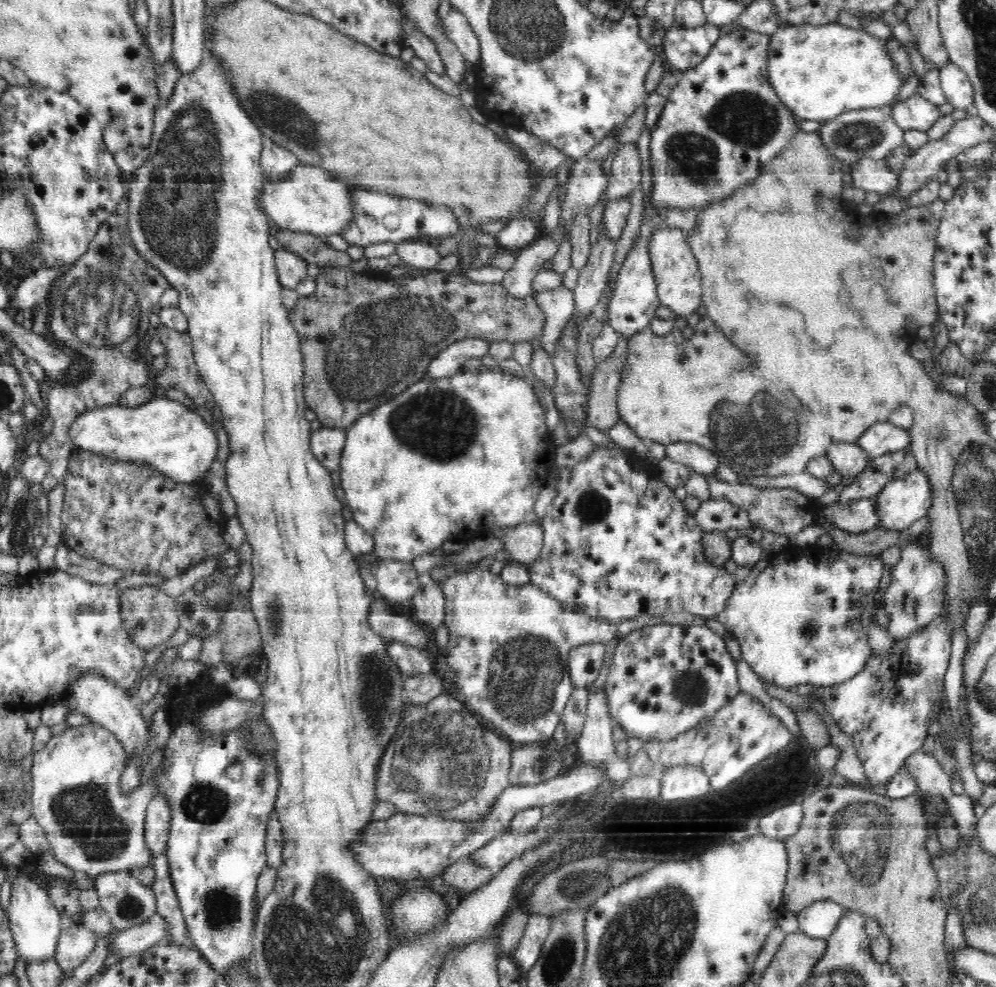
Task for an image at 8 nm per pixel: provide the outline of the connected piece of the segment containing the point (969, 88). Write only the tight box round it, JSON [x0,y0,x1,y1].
[938,63,974,111]

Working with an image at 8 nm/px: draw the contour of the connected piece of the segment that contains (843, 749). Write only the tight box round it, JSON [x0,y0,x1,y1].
[832,728,868,788]

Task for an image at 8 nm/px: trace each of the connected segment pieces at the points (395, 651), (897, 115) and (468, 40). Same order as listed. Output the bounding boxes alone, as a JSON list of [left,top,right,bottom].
[[385,641,434,677],[890,93,942,132],[443,6,480,68]]

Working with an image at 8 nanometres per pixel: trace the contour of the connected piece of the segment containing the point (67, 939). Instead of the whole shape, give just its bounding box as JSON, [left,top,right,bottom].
[54,923,97,971]

